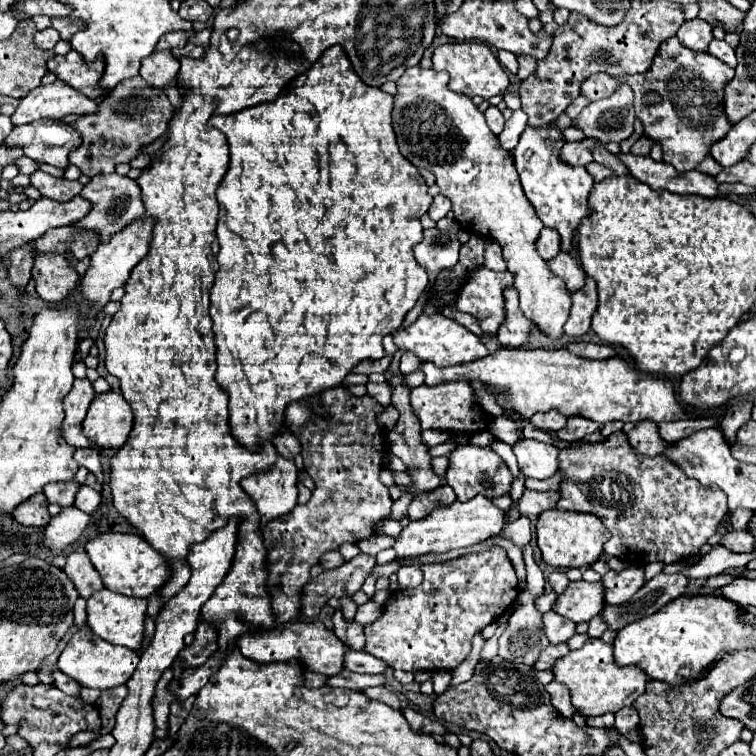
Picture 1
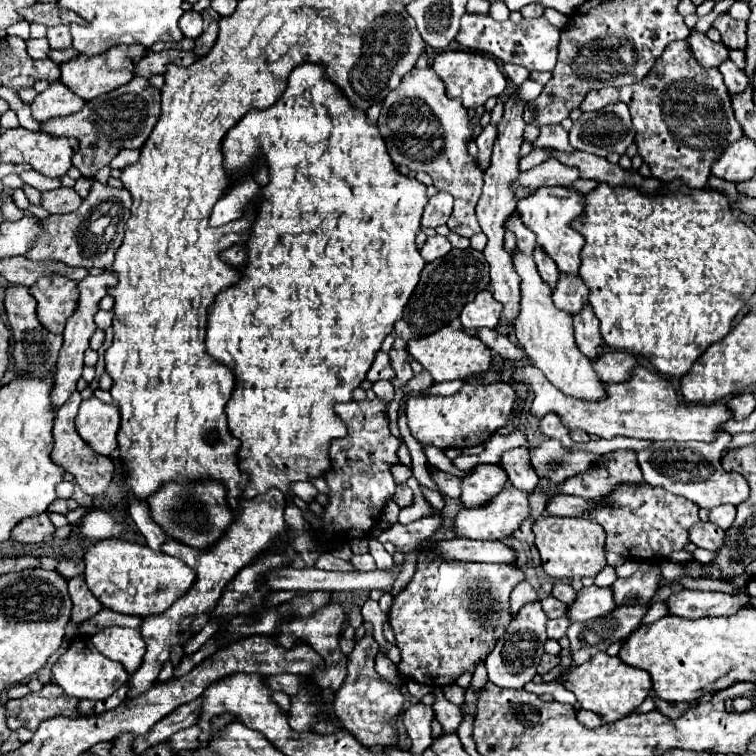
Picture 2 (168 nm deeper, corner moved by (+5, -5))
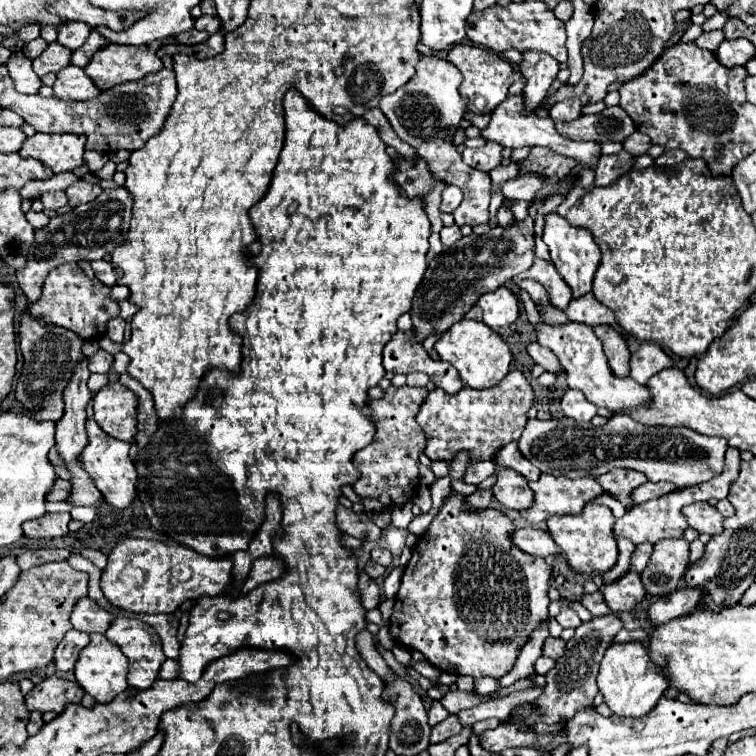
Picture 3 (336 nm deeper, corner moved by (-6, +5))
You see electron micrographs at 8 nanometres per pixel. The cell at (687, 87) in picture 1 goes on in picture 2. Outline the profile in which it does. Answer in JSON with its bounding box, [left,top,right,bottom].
[581,41,743,189]

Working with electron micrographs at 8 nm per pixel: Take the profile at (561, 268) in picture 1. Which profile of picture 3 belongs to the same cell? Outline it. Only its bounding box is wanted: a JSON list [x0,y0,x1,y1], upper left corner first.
[566,293,630,341]

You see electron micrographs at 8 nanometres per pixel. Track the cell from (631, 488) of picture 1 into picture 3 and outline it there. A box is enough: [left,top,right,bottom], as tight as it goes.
[614,447,740,543]

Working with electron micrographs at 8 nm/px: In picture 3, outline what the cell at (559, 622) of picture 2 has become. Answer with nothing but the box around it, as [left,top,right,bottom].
[558,607,582,627]

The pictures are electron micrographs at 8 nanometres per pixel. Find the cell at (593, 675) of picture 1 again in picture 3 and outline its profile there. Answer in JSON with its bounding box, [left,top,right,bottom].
[598,641,668,717]

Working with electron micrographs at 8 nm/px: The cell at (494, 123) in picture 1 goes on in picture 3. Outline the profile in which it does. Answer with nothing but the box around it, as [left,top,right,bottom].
[462,141,502,173]

